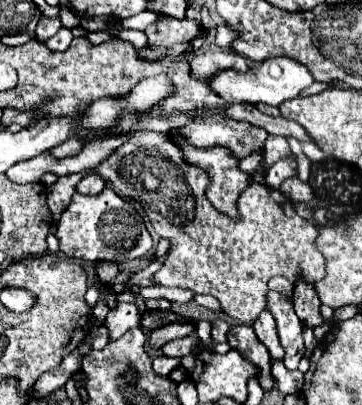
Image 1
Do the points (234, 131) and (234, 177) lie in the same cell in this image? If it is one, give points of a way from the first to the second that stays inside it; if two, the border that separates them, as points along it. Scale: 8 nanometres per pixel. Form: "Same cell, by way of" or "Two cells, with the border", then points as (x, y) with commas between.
Two cells, with the border (173, 139), (185, 138), (188, 139), (190, 144), (200, 148), (223, 146), (229, 148), (235, 157), (241, 159)

